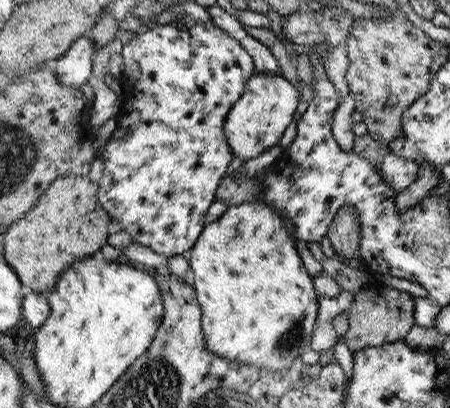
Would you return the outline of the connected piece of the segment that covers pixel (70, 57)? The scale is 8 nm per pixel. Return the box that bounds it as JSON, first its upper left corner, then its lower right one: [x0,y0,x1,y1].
[57,34,97,88]

